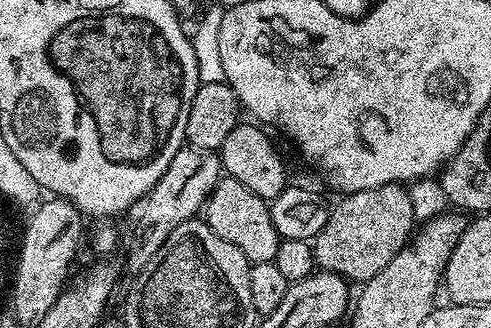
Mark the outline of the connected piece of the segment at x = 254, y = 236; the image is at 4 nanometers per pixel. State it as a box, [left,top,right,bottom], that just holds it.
[202,178,281,264]

